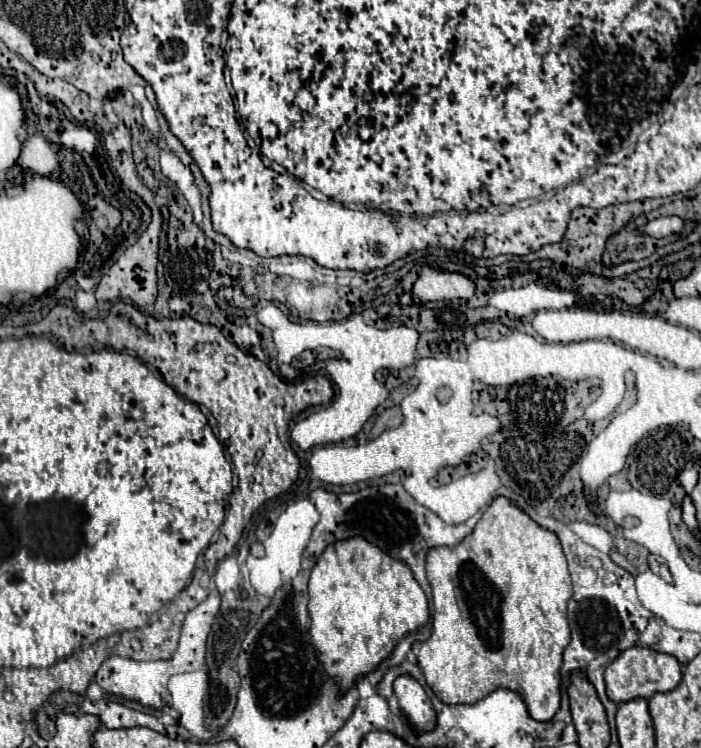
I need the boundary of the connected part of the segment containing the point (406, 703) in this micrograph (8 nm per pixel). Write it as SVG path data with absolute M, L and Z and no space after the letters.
M412 676L396 678L394 694L398 698L404 716L418 732L430 732L432 728L436 728L434 706L426 696L424 688Z

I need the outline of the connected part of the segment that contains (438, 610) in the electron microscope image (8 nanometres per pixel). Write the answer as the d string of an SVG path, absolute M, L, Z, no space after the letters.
M498 496L488 510L482 514L478 520L474 532L466 536L456 548L440 546L432 548L426 558L426 572L428 572L428 582L432 586L432 604L434 604L434 616L432 616L432 636L426 642L416 642L412 646L412 652L418 658L418 666L424 672L426 684L432 688L432 692L444 702L444 704L476 704L488 692L494 692L496 688L508 688L522 696L528 714L538 720L538 722L550 722L554 714L560 710L560 666L562 666L562 652L570 644L570 628L568 628L568 618L566 618L566 606L568 600L572 598L572 582L566 566L564 552L560 548L560 540L556 538L554 532L548 532L540 528L536 522L530 520L518 506L514 506L510 500Z

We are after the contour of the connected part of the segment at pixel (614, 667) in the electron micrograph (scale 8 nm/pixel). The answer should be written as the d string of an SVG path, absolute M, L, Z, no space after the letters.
M634 646L624 650L604 672L604 682L606 682L606 692L608 698L618 704L618 702L628 702L634 698L650 698L656 692L670 692L672 688L678 686L682 678L682 666L674 656L660 654L652 648L644 646Z

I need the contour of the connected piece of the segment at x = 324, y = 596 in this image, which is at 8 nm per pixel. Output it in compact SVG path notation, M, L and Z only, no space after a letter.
M360 536L332 544L324 550L324 554L320 556L312 570L308 594L310 594L308 616L312 620L310 624L312 648L320 654L318 660L324 666L326 674L332 676L340 694L352 688L360 678L374 672L380 666L380 662L392 654L394 646L406 634L420 630L430 618L426 594L414 580L410 568L404 562L386 556L380 548L376 548L374 544L366 542Z

